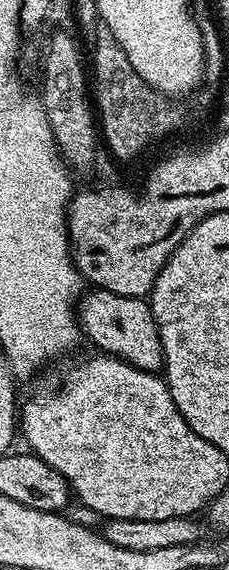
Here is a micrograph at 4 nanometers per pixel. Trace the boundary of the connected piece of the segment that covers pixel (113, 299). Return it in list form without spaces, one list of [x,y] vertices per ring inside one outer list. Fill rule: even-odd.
[[[93,287],[85,291],[78,301],[78,323],[86,340],[97,344],[101,353],[116,356],[147,372],[159,373],[163,369],[162,338],[158,334],[152,305],[147,299]]]

